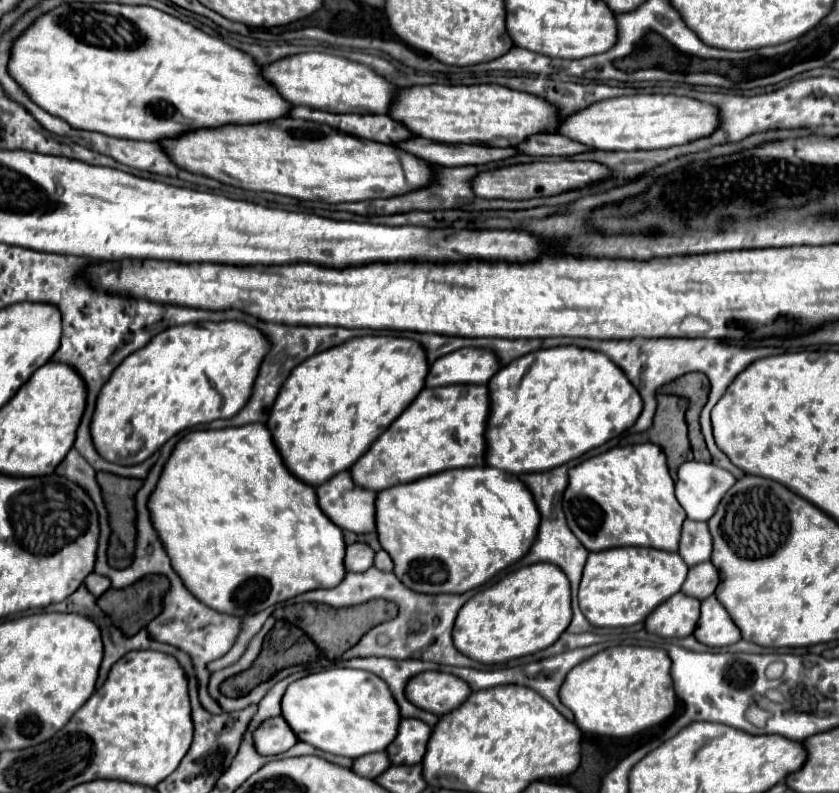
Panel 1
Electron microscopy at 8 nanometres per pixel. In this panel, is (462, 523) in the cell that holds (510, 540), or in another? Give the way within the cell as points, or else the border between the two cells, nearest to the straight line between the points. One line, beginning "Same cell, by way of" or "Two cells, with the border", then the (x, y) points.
Same cell, by way of (493, 523), (472, 520)

